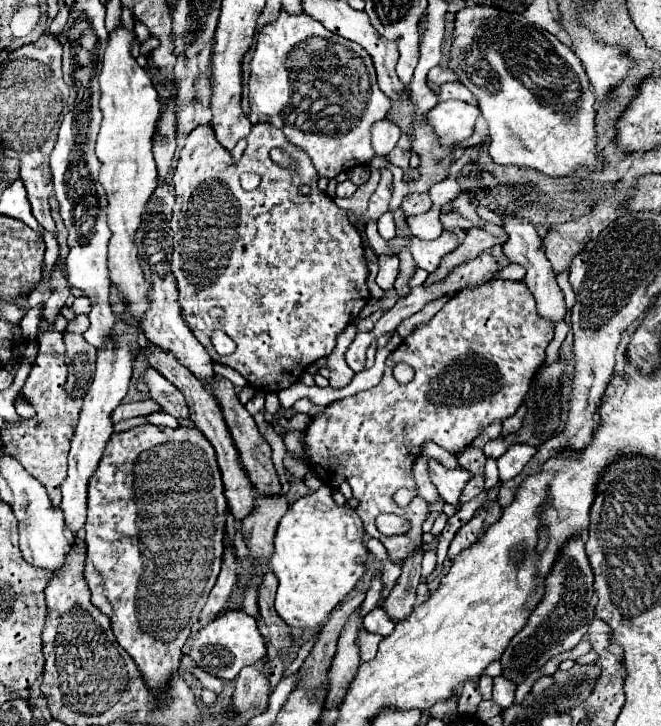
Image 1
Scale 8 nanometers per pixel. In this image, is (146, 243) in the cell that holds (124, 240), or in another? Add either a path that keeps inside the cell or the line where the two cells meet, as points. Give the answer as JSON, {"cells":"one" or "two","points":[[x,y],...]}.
{"cells":"two","points":[[147,283],[136,257],[135,246],[135,234],[140,228],[141,216],[145,212],[146,204]]}

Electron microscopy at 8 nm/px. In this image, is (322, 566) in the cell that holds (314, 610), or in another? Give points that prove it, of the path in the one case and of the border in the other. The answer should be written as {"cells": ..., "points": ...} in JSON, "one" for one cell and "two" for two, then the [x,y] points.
{"cells":"one","points":[[313,607],[316,588]]}

